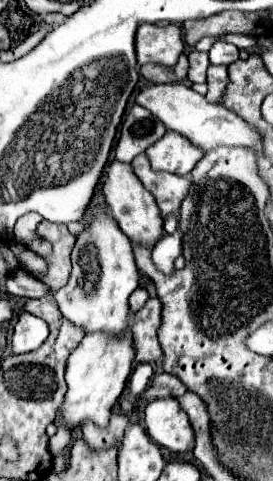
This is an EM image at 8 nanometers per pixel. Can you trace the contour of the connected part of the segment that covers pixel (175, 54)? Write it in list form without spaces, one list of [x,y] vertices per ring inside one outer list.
[[[140,25],[136,33],[136,55],[138,65],[158,63],[164,67],[176,65],[180,53],[184,51],[182,27],[180,25]]]

